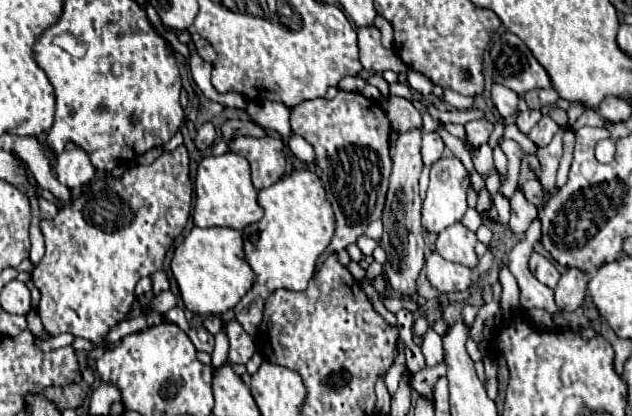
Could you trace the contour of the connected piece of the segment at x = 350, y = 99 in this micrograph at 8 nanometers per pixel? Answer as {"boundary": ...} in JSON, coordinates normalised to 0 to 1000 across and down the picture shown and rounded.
{"boundary":[[[535,216],[528,240],[500,236],[462,260],[459,298],[468,327],[478,327],[497,351],[506,433],[532,519],[532,563],[516,606],[500,630],[503,654],[519,611],[560,587],[566,567],[579,558],[582,538],[598,529],[604,514],[614,457],[614,423],[620,409],[620,389],[614,375],[617,293],[598,245],[582,240],[570,221]]]}

